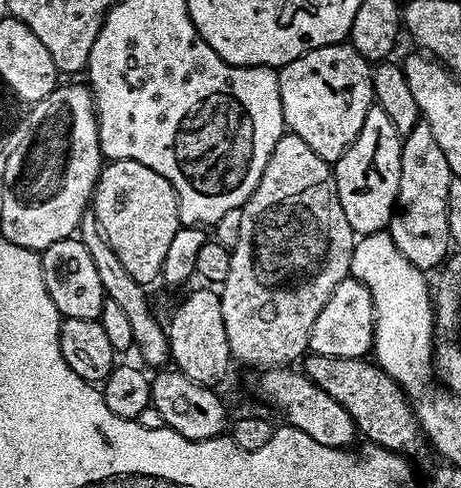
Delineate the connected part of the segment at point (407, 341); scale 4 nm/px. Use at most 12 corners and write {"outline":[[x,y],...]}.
{"outline":[[389,231],[357,237],[350,275],[374,299],[373,359],[403,389],[432,372],[427,273]]}

